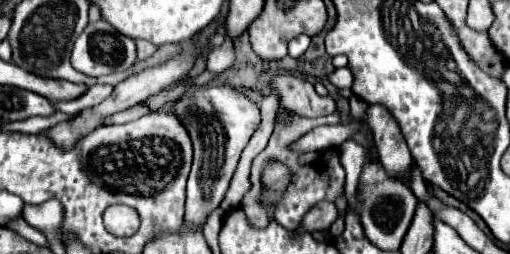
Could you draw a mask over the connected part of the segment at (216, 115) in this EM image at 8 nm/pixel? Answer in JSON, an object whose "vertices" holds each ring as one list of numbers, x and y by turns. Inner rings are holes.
{"vertices":[[206,85,194,93,184,93,172,103,172,113,180,119,188,131,194,147,194,163,188,177,186,215,188,223,204,223,210,211,214,211,230,185,238,159,254,131,260,127,260,103,240,89,230,85]]}

